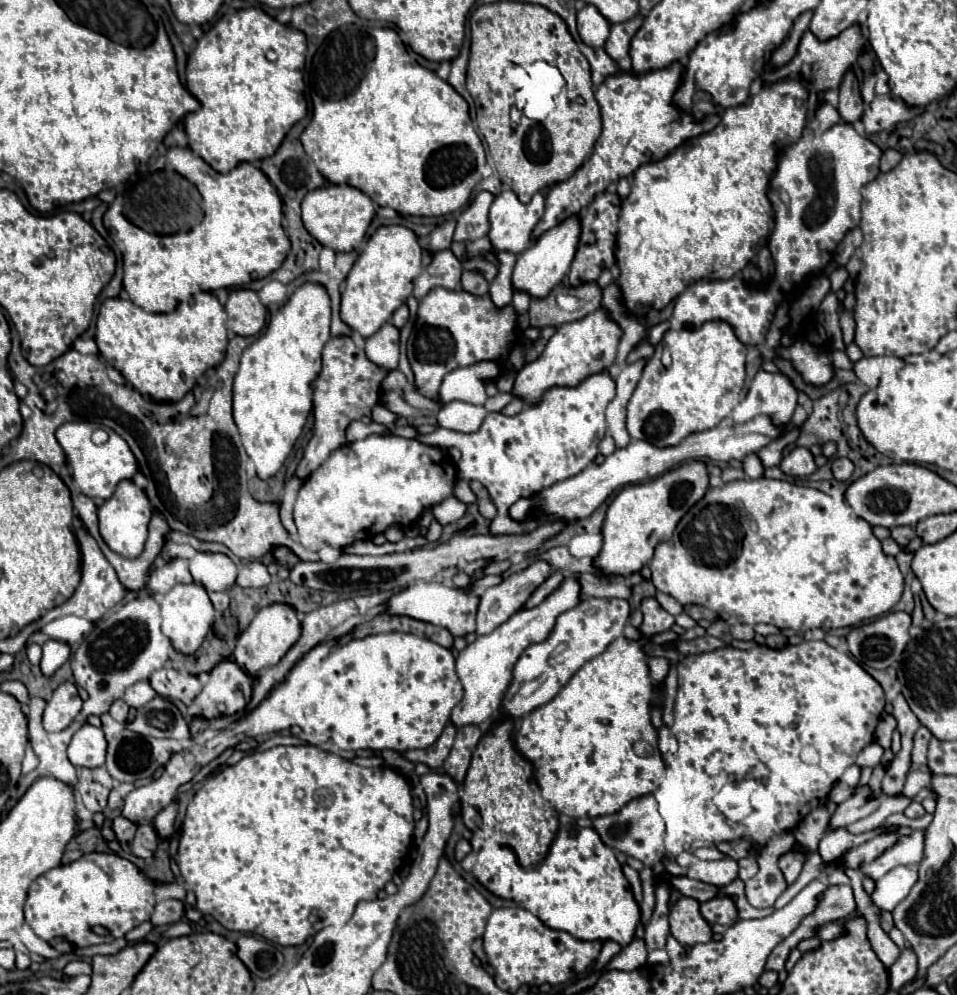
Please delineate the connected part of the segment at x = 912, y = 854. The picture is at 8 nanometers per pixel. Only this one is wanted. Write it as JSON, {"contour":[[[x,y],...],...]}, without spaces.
{"contour":[[[915,831],[909,837],[901,837],[887,853],[883,853],[875,861],[863,865],[859,871],[865,877],[877,881],[893,867],[915,865],[923,859],[923,841],[925,841],[925,831]]]}

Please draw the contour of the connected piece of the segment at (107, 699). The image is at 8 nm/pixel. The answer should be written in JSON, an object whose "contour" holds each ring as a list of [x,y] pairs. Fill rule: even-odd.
{"contour":[[[151,597],[129,601],[119,611],[99,621],[71,659],[75,681],[89,693],[89,699],[83,703],[79,715],[87,719],[89,715],[107,713],[111,701],[121,699],[129,685],[149,679],[153,671],[163,667],[169,659],[169,649],[171,641],[167,641],[161,633],[159,605]]]}

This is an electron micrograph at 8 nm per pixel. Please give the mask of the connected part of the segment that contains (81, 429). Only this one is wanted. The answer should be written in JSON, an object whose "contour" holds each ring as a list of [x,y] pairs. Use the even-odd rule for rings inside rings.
{"contour":[[[77,421],[77,423],[65,423],[57,429],[57,441],[63,447],[69,465],[73,467],[73,479],[77,483],[83,495],[91,499],[109,499],[117,487],[119,481],[133,479],[137,473],[137,459],[131,453],[129,445],[119,437],[113,429],[107,429],[109,441],[103,445],[95,445],[91,441],[91,433],[98,427],[103,427],[98,423],[87,423],[87,421]]]}

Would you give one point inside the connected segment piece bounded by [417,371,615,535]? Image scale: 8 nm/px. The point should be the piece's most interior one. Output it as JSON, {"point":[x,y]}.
{"point":[548,442]}

